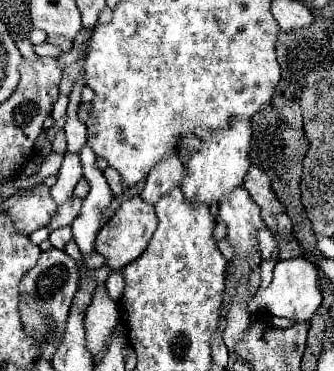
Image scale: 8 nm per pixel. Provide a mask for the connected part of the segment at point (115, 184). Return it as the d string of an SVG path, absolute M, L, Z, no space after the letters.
M105 168L103 174L105 174L105 180L107 180L109 188L115 192L115 196L121 196L121 194L123 194L123 188L121 188L121 180L119 180L117 172L111 170L111 168Z

